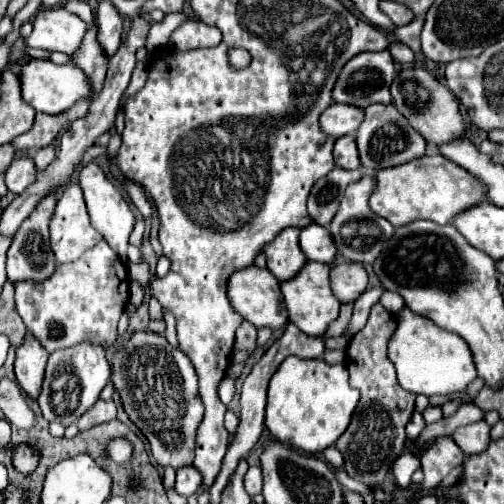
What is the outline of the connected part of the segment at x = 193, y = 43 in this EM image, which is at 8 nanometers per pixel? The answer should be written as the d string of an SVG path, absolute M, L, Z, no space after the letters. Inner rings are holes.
M189 20L171 34L171 46L175 50L191 48L209 48L221 42L221 32L215 26L209 26L201 20Z

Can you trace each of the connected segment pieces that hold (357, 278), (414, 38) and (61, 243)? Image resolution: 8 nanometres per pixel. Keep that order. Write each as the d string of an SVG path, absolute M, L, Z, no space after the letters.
M345 262L331 266L331 290L339 302L355 302L367 288L367 272L363 264Z
M417 16L413 22L409 22L407 26L401 26L395 30L395 38L405 42L415 54L421 52L421 40L419 40L419 34L421 34L421 26L423 26L423 16Z
M77 182L63 188L49 230L51 248L59 264L77 260L85 250L93 248L101 240L101 234L89 222L83 190Z

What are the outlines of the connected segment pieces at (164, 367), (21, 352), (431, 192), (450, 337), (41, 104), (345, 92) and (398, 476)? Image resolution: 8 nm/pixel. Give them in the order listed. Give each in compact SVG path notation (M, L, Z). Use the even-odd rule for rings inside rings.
M139 332L127 344L117 348L111 380L121 394L127 416L149 440L157 464L161 468L171 466L173 470L193 464L203 402L197 392L197 374L191 360L181 350L173 350L163 336Z
M31 334L25 336L25 344L17 350L15 358L15 376L25 394L33 400L37 400L37 394L41 394L47 358L49 354L41 348L41 344Z
M441 154L421 156L413 162L375 172L375 190L369 198L371 210L393 226L405 226L415 220L449 224L465 208L485 198L485 188L465 168L453 164Z
M407 306L397 312L397 328L389 338L387 356L395 364L401 388L413 394L433 396L461 392L477 376L471 350L461 340L461 336L449 330L441 330L433 320L421 314L413 314L413 310L409 310Z
M31 58L21 66L19 72L19 82L21 82L21 96L23 102L33 106L37 112L45 114L61 114L69 106L73 106L79 98L89 96L89 80L81 70L73 64L55 64L51 60L35 60Z
M389 50L357 54L341 70L341 74L337 78L337 84L333 88L333 100L335 102L343 102L343 104L361 106L361 108L371 106L371 104L377 104L377 102L389 104L391 102L389 86L391 86L393 78L395 78L395 66L393 66L393 58L391 58Z
M402 453L393 462L392 472L399 487L407 487L412 482L412 475L421 469L420 460L411 453Z

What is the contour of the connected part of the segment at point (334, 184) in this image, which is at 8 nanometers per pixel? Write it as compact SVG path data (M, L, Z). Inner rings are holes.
M337 166L327 176L319 178L307 198L307 210L311 220L321 226L327 226L339 208L347 184L359 178L359 170L341 170Z

